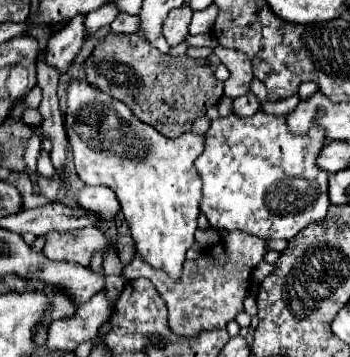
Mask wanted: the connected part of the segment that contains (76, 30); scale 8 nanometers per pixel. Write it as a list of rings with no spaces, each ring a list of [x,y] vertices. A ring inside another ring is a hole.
[[[83,16],[71,18],[69,24],[61,32],[55,32],[49,36],[47,46],[45,46],[45,62],[57,68],[59,74],[67,74],[77,52],[81,50],[83,34],[85,34]]]

